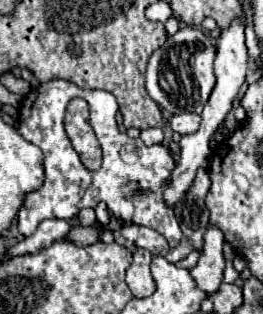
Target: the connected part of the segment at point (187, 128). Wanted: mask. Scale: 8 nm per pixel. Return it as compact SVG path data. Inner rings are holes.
M182 113L182 115L174 115L172 117L172 129L180 135L188 135L188 133L196 133L200 127L200 115L196 113Z

